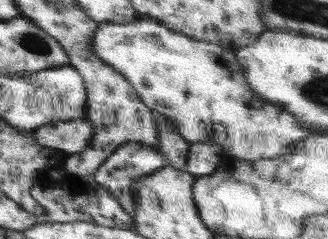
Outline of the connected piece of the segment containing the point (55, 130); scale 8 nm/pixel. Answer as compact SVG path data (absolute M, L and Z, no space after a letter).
M87 116L77 117L74 121L61 121L43 125L32 131L35 142L63 150L68 155L81 153L93 137L93 125Z

